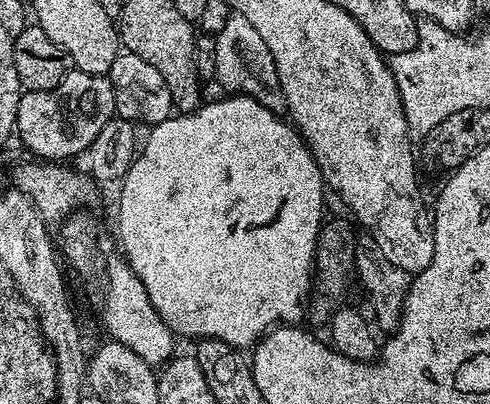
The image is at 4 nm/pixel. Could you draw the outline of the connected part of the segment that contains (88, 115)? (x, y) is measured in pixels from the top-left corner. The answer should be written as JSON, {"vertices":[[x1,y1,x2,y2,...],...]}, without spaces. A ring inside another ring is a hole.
{"vertices":[[71,69,66,74,64,81,60,81,60,85,56,85,52,89,47,91,23,91,20,97,20,105,18,106,18,126,16,128,17,138,22,138,22,143,31,151,31,156,37,157,42,161,70,161,73,155,81,156,88,149,88,145,92,145,92,141,96,141,97,135,100,133,100,129,104,129,104,125,108,125,108,121,115,118,116,115,116,87,113,82,107,76,93,75,92,73,84,73,77,69]]}

